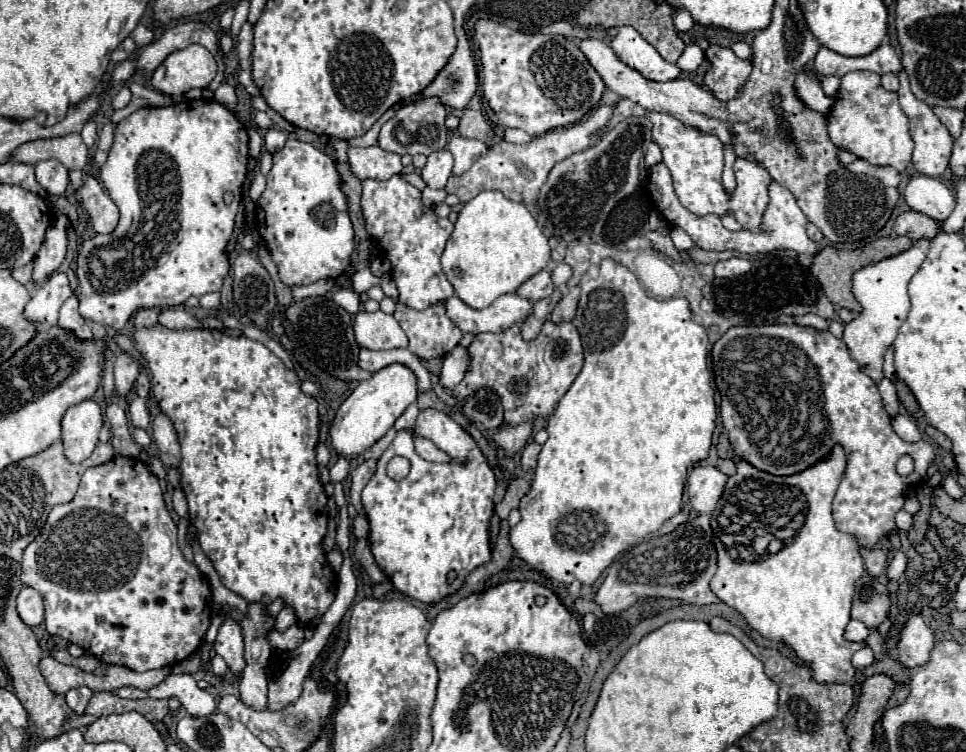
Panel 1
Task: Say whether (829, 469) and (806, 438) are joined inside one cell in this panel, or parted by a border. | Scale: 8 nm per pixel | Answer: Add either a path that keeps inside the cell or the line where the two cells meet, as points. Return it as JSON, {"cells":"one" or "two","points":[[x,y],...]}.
{"cells":"two","points":[[798,474],[811,468],[814,464],[826,460],[832,454],[833,449],[840,445],[845,452],[846,469],[838,486],[837,494],[834,497]]}

